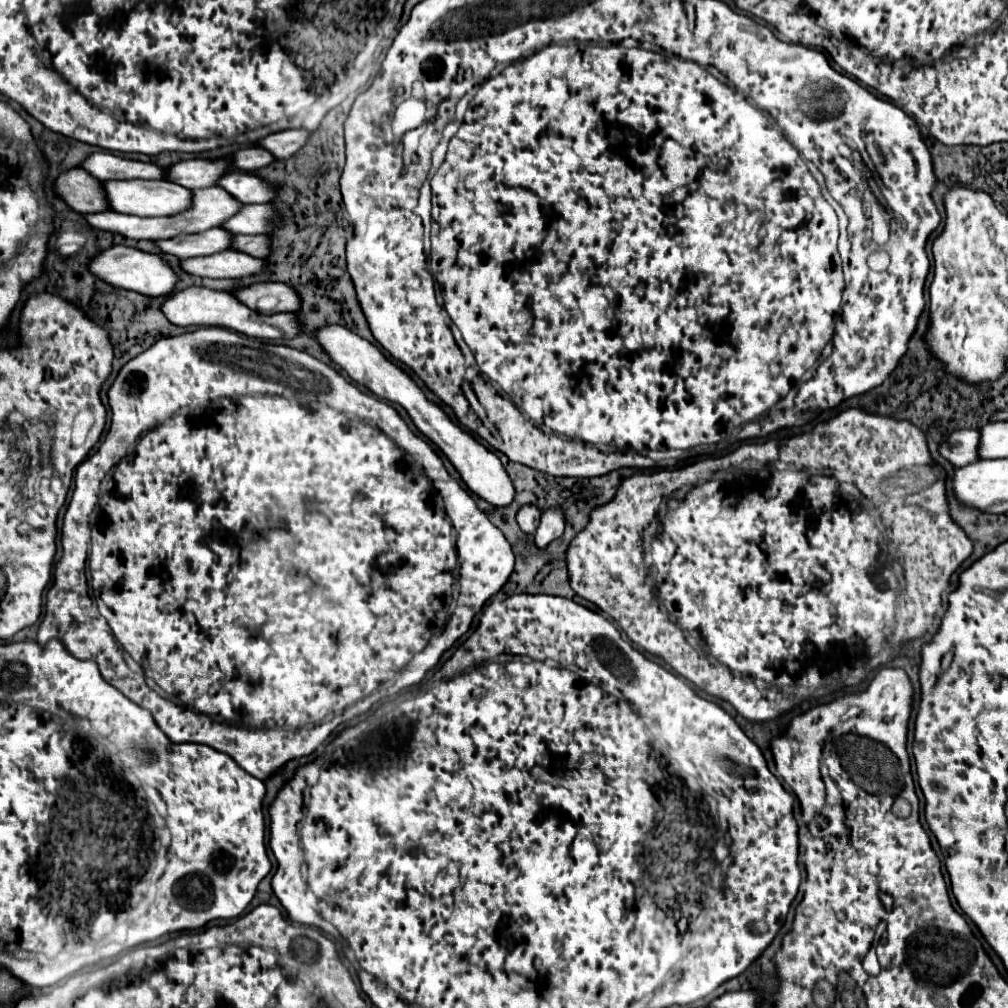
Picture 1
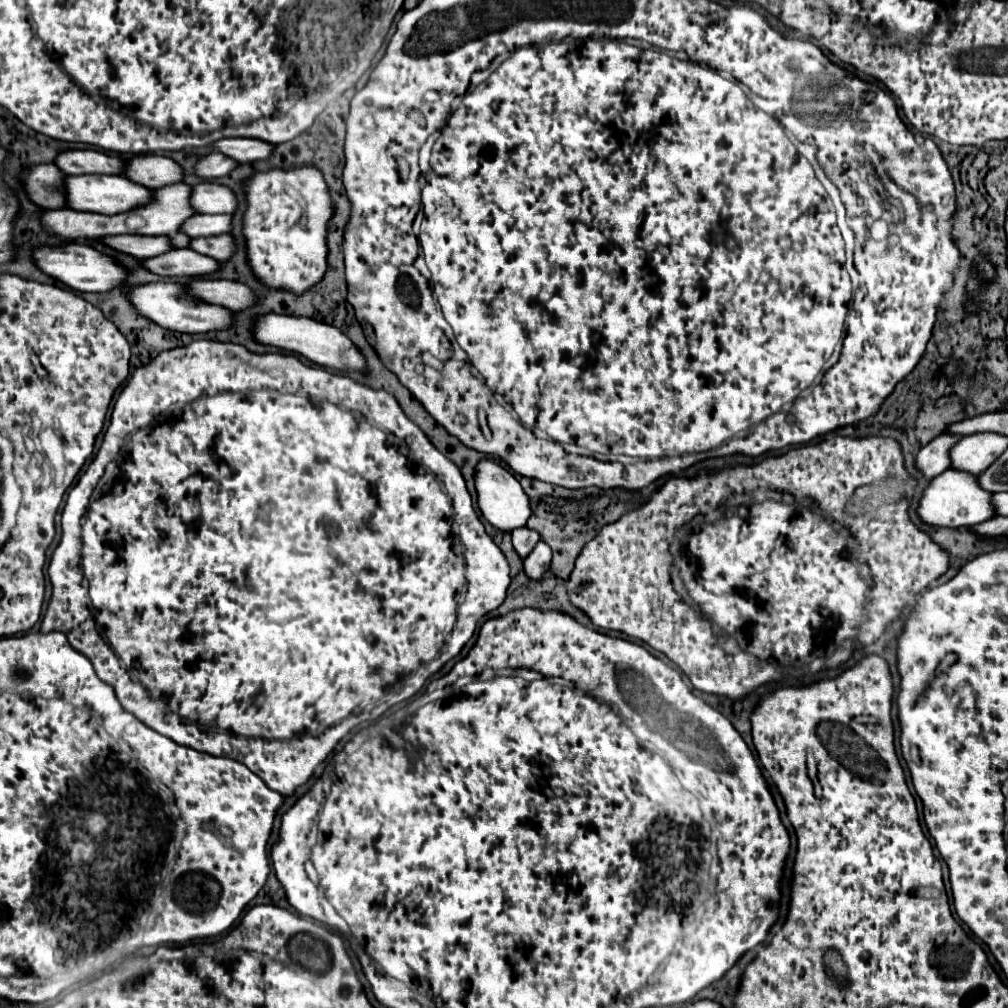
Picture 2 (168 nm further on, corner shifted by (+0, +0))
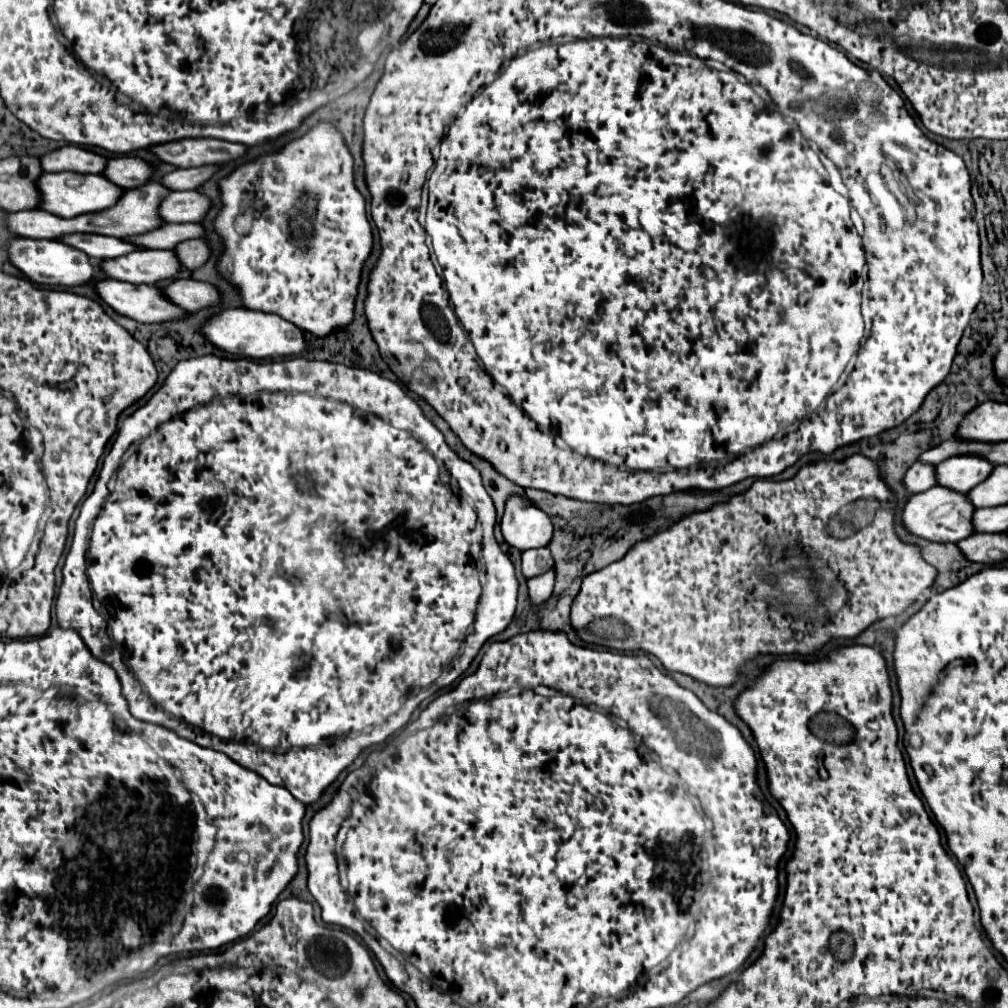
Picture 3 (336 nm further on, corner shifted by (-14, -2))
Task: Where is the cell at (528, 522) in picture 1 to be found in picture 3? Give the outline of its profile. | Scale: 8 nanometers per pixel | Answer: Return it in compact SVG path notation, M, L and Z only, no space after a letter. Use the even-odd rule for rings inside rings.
M540 548L540 550L526 550L522 554L522 574L526 580L540 576L548 570L554 568L554 560L550 556L548 548Z

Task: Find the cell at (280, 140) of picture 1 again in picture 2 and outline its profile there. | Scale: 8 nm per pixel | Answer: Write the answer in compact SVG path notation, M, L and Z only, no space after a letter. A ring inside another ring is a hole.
M222 138L216 144L216 150L222 154L238 160L240 164L244 162L256 162L256 160L266 160L274 152L274 144L256 140L256 138Z

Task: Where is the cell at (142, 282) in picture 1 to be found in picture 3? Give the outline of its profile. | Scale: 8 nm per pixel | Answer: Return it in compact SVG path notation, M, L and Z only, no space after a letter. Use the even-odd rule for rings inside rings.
M10 238L6 244L6 254L12 266L16 266L26 278L30 278L36 284L42 286L78 286L86 284L92 278L94 266L90 264L90 258L80 252L72 250L70 246L64 246L56 240L32 240L32 238Z

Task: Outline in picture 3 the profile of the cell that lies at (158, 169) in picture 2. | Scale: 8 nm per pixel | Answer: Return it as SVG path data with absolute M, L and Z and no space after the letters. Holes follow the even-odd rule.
M116 156L108 158L108 164L102 172L102 176L108 178L112 184L120 188L130 188L148 182L154 170L148 162L144 162L138 156Z

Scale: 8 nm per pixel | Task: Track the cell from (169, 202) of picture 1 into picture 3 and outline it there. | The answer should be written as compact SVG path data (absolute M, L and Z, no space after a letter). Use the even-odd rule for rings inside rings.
M42 172L36 180L36 188L40 192L40 210L52 212L60 218L74 218L80 214L90 214L96 210L104 210L104 206L112 206L116 198L120 198L120 190L116 184L108 182L104 176L98 174L76 174L76 172L56 172L48 174Z

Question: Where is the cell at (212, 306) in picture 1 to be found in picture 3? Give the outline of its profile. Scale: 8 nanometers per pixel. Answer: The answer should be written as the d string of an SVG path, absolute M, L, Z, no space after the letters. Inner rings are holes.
M98 280L94 290L112 310L136 322L154 324L182 318L186 314L178 306L172 306L172 302L168 302L156 286L130 284L120 280Z

